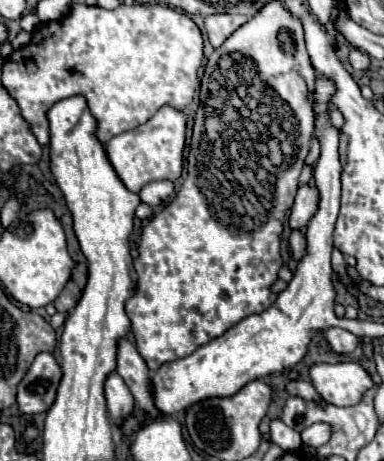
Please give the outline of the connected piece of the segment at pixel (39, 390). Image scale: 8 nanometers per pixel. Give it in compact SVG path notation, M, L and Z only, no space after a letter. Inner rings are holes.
M39 353L27 375L19 383L17 405L25 415L45 413L55 401L61 381L61 367L53 353Z

